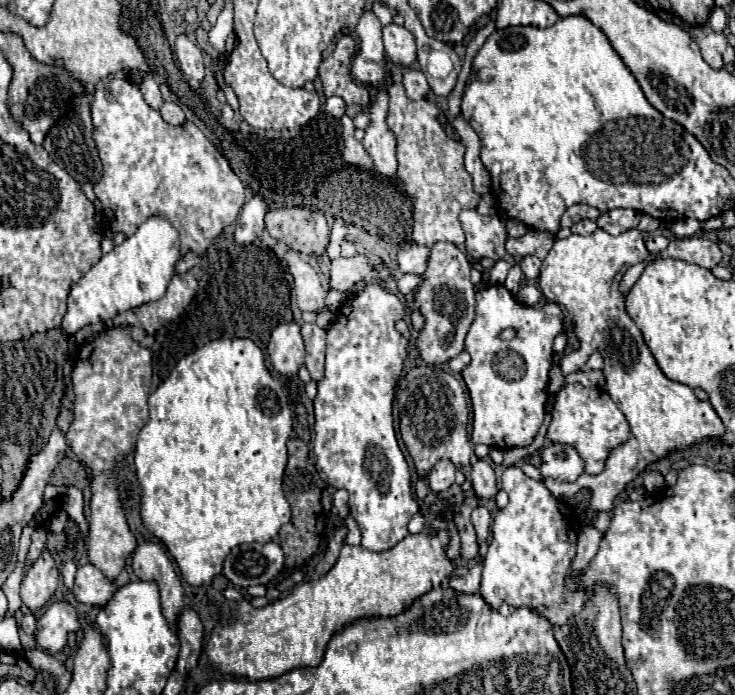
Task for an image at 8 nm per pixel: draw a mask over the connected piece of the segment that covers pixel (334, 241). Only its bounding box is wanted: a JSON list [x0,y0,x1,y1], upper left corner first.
[328,217,348,253]

